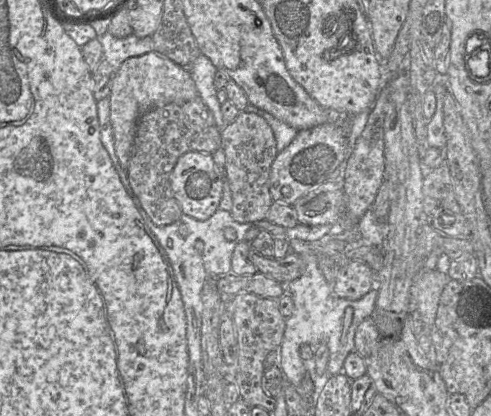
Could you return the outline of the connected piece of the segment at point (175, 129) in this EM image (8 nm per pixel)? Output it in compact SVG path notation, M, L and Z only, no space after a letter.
M199 97L152 108L139 118L127 168L128 181L153 223L170 225L183 214L171 186L171 173L178 159L188 152L213 154L220 147L221 131Z

